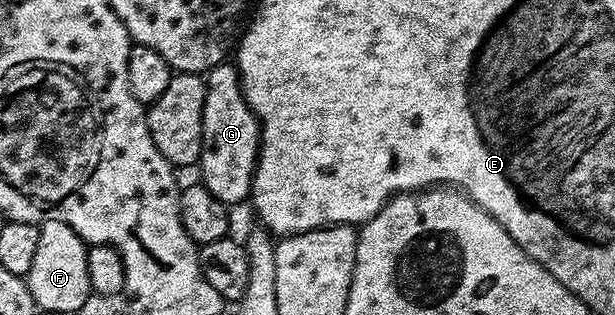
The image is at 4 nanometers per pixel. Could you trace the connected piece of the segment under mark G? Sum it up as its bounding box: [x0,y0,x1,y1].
[198,64,260,207]

